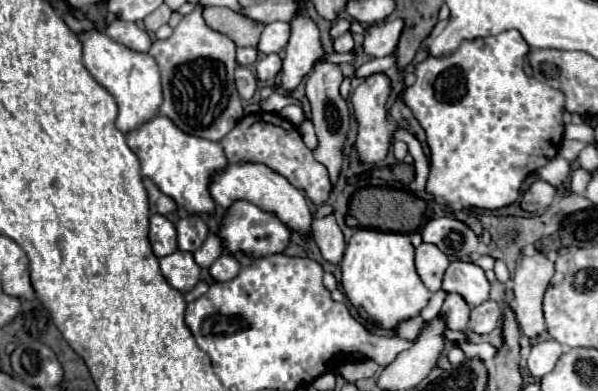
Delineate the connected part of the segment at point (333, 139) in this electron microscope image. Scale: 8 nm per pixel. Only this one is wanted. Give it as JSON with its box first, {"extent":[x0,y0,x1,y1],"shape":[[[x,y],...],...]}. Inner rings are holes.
{"extent":[306,58,350,184],"shape":[[[320,58],[314,64],[314,68],[308,76],[308,82],[306,82],[306,98],[312,106],[312,122],[314,122],[314,128],[318,134],[318,148],[314,150],[314,158],[328,168],[334,184],[338,180],[338,172],[342,170],[342,152],[340,150],[346,140],[348,124],[350,124],[350,112],[348,112],[346,100],[340,96],[342,80],[344,80],[344,74],[342,74],[340,66],[328,62],[326,58]]]}

